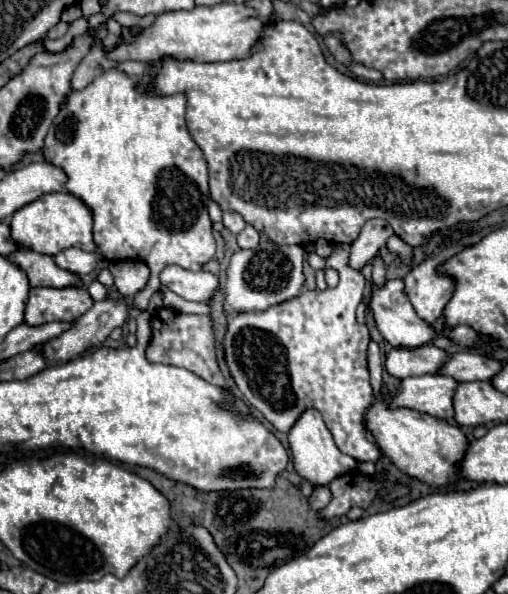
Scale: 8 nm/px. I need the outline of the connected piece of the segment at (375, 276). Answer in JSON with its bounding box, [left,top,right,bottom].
[372,256,386,286]

